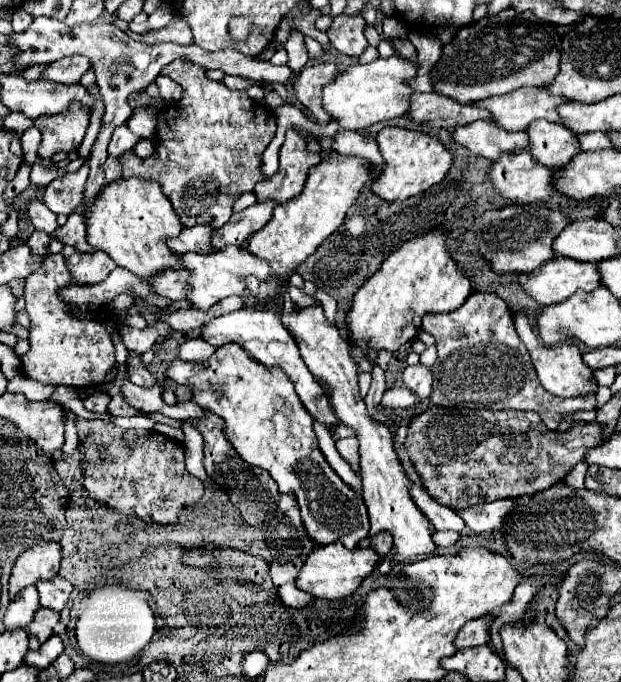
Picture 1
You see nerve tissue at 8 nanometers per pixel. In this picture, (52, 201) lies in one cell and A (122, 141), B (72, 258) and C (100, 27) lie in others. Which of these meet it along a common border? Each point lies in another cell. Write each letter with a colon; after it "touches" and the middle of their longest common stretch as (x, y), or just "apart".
A: apart
B: apart
C: touches (84, 187)

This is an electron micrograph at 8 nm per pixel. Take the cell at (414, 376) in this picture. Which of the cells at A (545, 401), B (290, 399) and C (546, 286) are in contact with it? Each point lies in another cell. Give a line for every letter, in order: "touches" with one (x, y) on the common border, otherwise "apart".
A: touches (432, 382)
B: apart
C: apart

